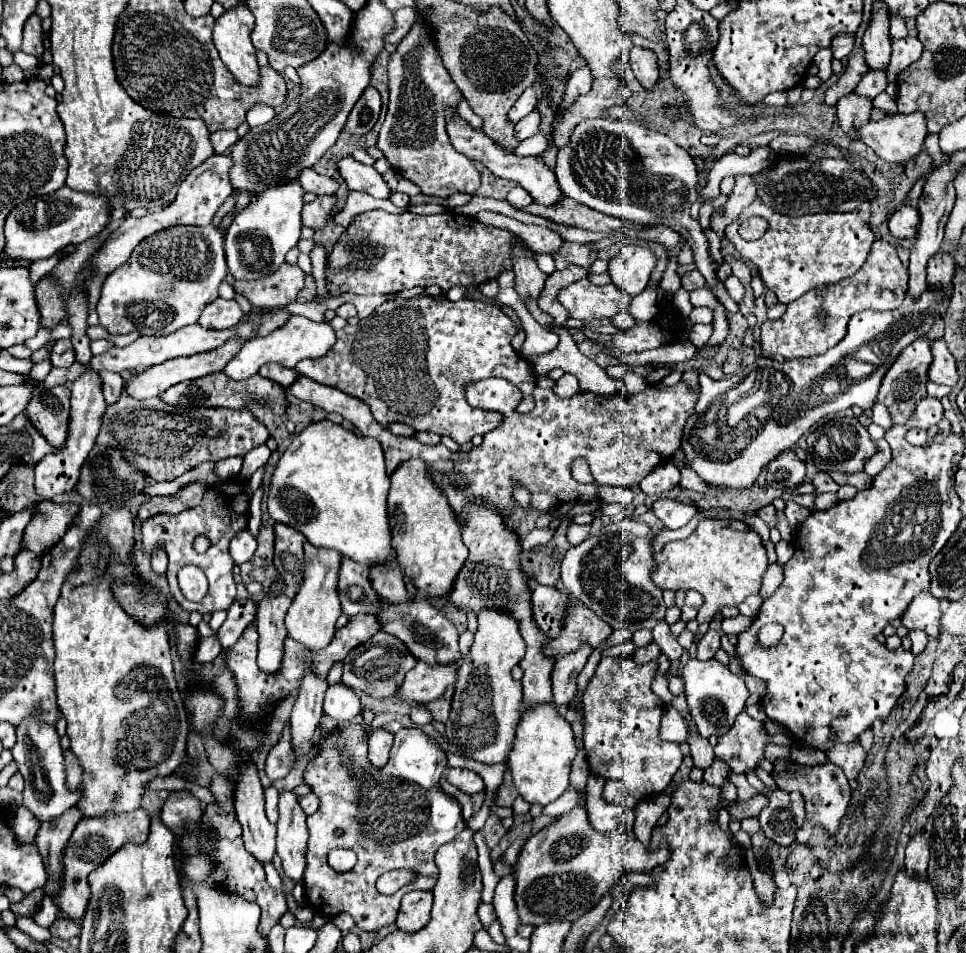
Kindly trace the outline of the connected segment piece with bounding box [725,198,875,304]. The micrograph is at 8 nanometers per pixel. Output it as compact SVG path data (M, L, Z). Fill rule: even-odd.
M755 198L747 208L741 210L739 220L755 214L769 220L769 228L759 240L743 240L737 232L739 222L729 224L725 228L725 236L735 244L743 258L755 264L765 286L773 290L783 304L797 300L817 284L835 284L853 276L867 260L871 244L875 242L873 230L857 212L821 212L795 218L777 214L765 202L761 202L761 198Z

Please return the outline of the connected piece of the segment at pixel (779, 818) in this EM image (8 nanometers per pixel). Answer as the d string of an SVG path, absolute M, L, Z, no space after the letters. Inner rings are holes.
M757 776L749 780L761 794L767 796L769 804L759 812L759 824L765 836L779 844L791 846L795 842L795 832L801 828L805 818L805 802L799 792L785 790L769 790Z

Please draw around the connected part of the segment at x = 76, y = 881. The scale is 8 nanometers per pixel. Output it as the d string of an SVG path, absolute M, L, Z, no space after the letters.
M135 810L127 814L109 814L101 818L83 818L77 828L73 830L67 846L65 846L65 856L63 856L63 878L61 886L53 896L53 904L61 910L67 912L73 920L81 920L85 914L85 904L89 904L89 884L87 876L101 864L103 860L109 858L121 844L127 842L145 842L145 836L149 834L149 814L145 810Z

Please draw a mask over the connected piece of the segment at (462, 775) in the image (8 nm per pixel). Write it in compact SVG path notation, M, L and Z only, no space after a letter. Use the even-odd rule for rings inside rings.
M449 768L445 772L445 778L457 786L459 790L467 792L467 794L477 794L477 792L483 792L485 790L485 784L481 780L481 776L473 770L467 770L467 768Z

